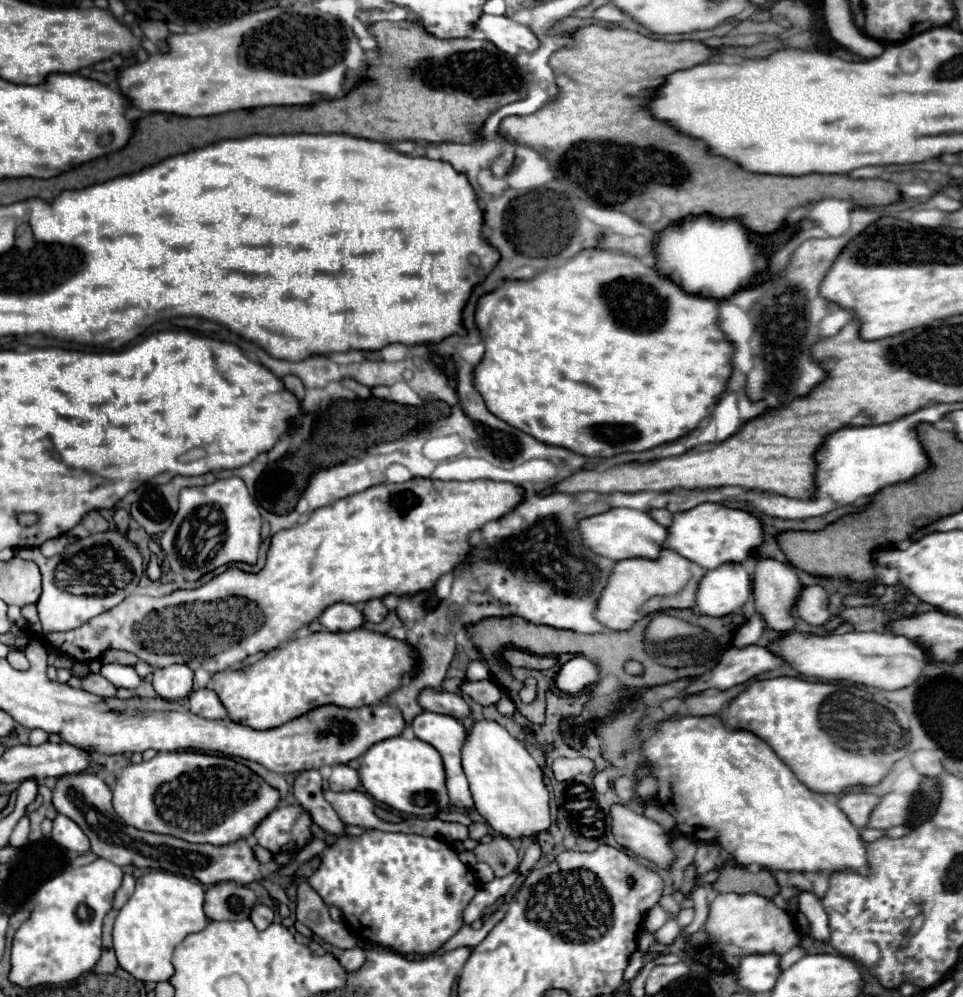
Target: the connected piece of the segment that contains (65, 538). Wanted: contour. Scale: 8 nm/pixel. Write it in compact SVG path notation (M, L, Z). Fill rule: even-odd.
M60 535L60 537L48 539L46 543L42 543L42 545L40 545L40 551L42 551L44 557L54 557L54 555L62 553L62 549L64 549L66 545L74 543L74 541L78 541L78 539L76 539L76 537L70 537L70 535Z

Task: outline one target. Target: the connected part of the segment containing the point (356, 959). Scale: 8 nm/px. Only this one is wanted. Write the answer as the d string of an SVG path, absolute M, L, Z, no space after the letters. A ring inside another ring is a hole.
M360 947L348 949L348 951L342 953L342 957L340 957L338 961L340 961L340 965L342 965L346 971L356 971L356 969L360 969L362 963L364 963L364 951L362 951Z

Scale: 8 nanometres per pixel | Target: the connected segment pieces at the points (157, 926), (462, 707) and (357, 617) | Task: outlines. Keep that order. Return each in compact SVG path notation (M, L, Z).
M150 869L136 881L136 891L120 909L114 923L114 949L122 969L140 981L168 981L174 975L174 949L190 933L208 925L204 913L204 887L188 877Z
M424 689L420 693L418 703L432 713L442 713L442 715L450 715L458 721L464 721L466 717L470 717L470 705L466 703L466 699L462 695L456 693L448 693L448 691L434 691L434 689Z
M336 603L330 605L322 615L320 615L320 623L328 629L328 631L354 631L360 629L364 625L364 613L350 603Z

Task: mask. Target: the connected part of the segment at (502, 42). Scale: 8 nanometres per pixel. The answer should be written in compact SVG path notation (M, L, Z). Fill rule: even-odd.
M484 15L480 19L478 31L482 31L488 41L508 55L532 53L540 47L540 39L532 33L532 29L528 25L516 23L508 15Z

